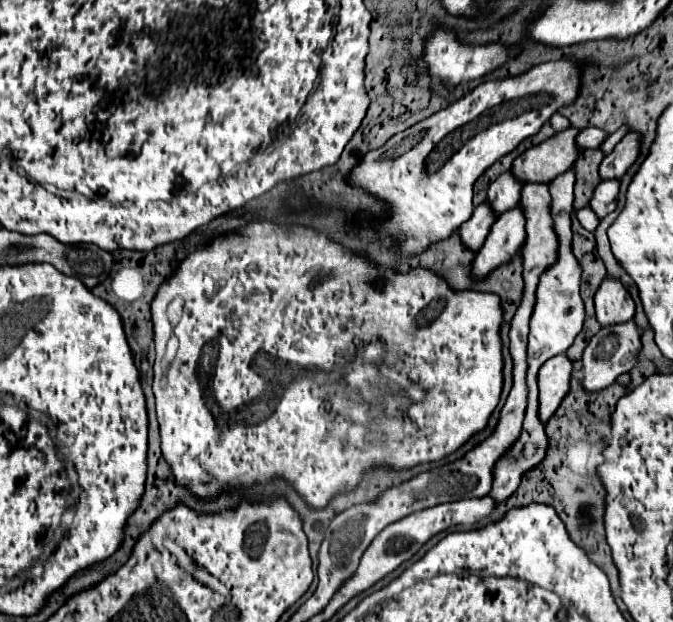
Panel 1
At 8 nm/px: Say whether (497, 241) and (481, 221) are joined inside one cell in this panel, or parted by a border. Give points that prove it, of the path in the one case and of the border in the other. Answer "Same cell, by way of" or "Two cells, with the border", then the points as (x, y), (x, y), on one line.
Two cells, with the border (475, 254), (485, 244), (496, 218)

